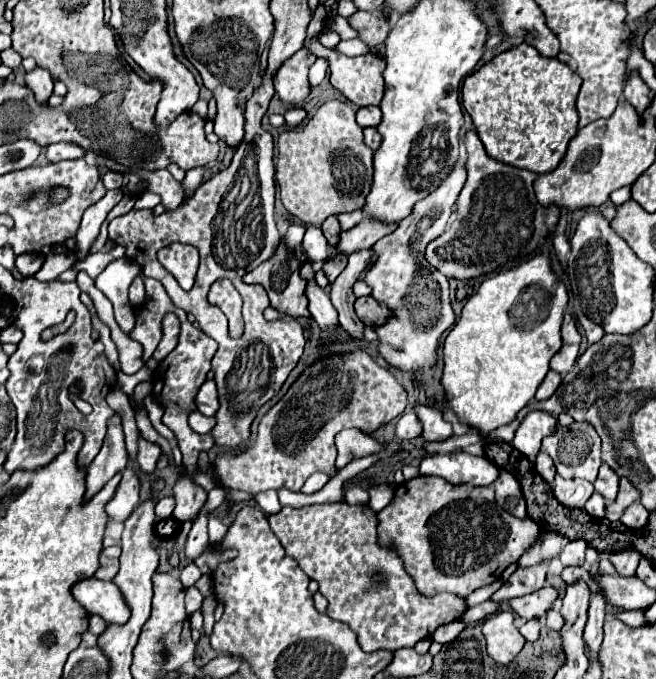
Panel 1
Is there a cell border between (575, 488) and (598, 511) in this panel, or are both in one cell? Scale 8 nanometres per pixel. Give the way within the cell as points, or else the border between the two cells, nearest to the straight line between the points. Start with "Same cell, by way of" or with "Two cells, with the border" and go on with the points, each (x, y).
Two cells, with the border (584, 508), (586, 501), (588, 501), (588, 499), (592, 496), (592, 493), (595, 490)

